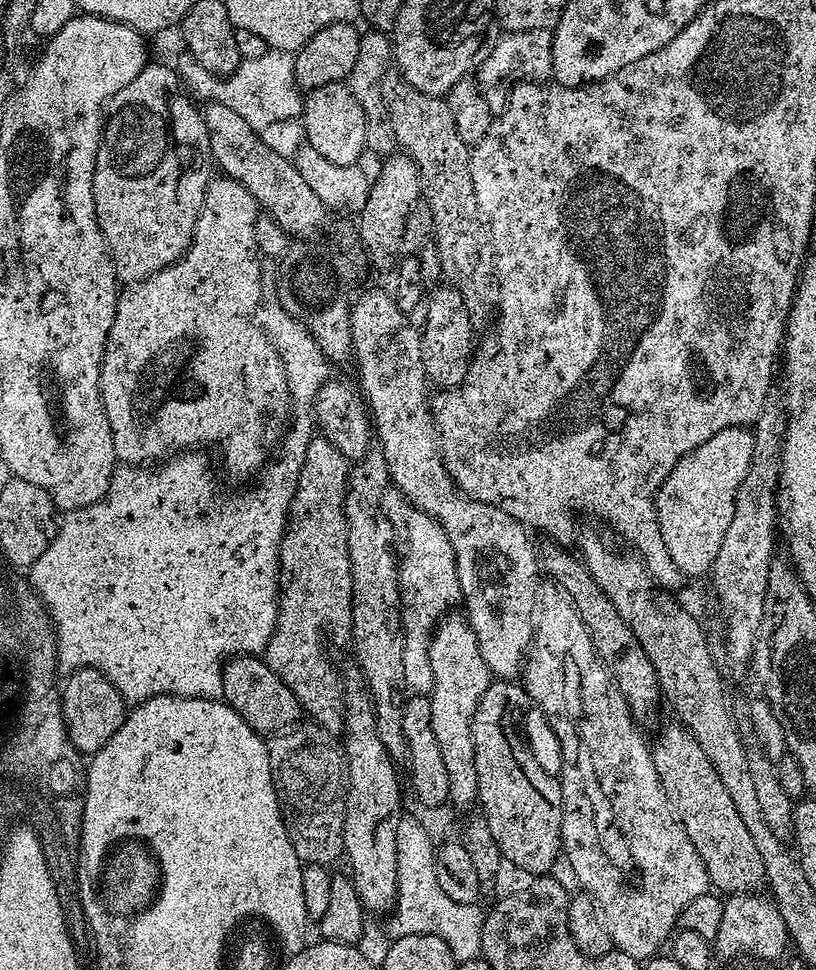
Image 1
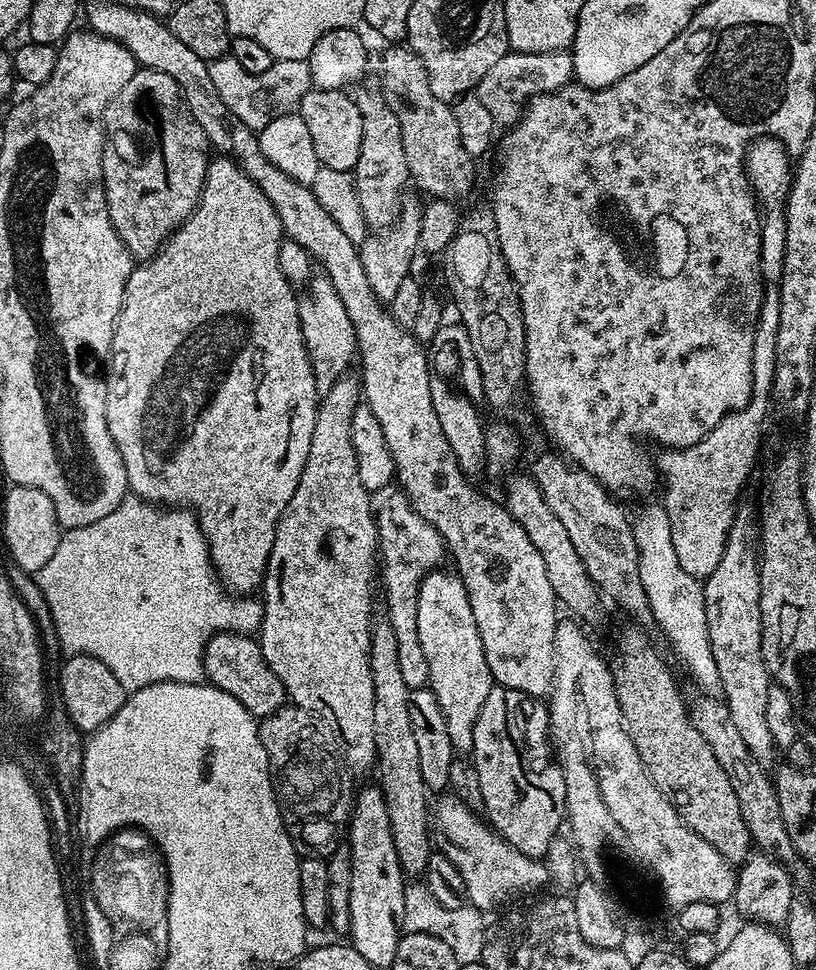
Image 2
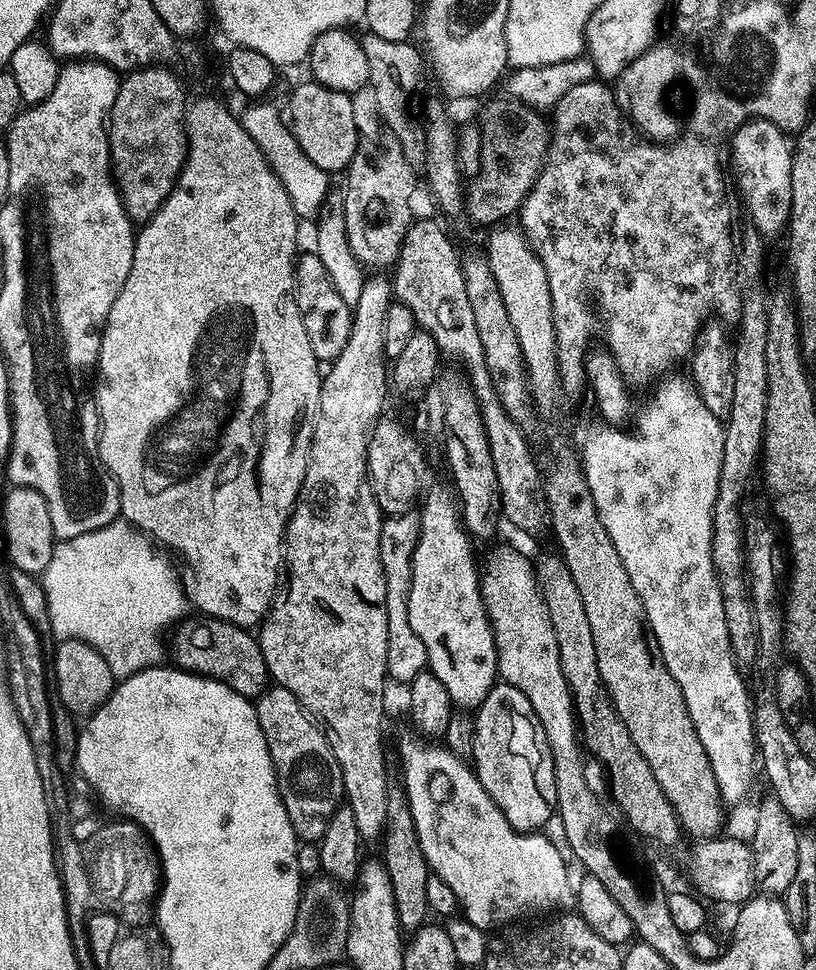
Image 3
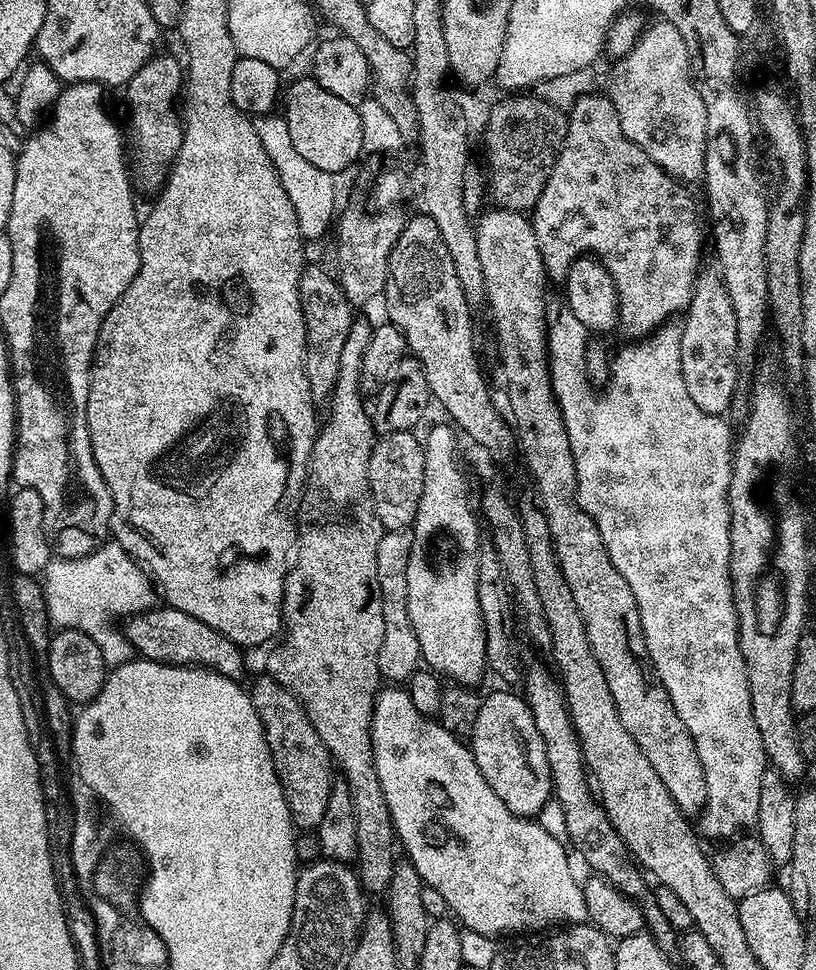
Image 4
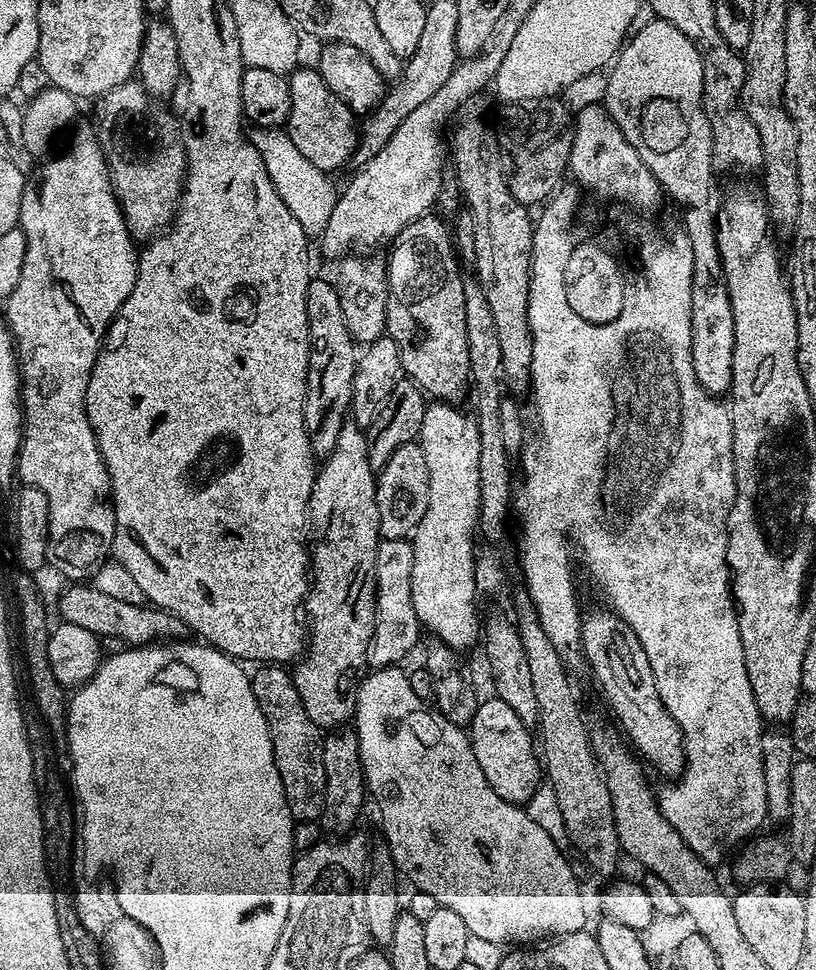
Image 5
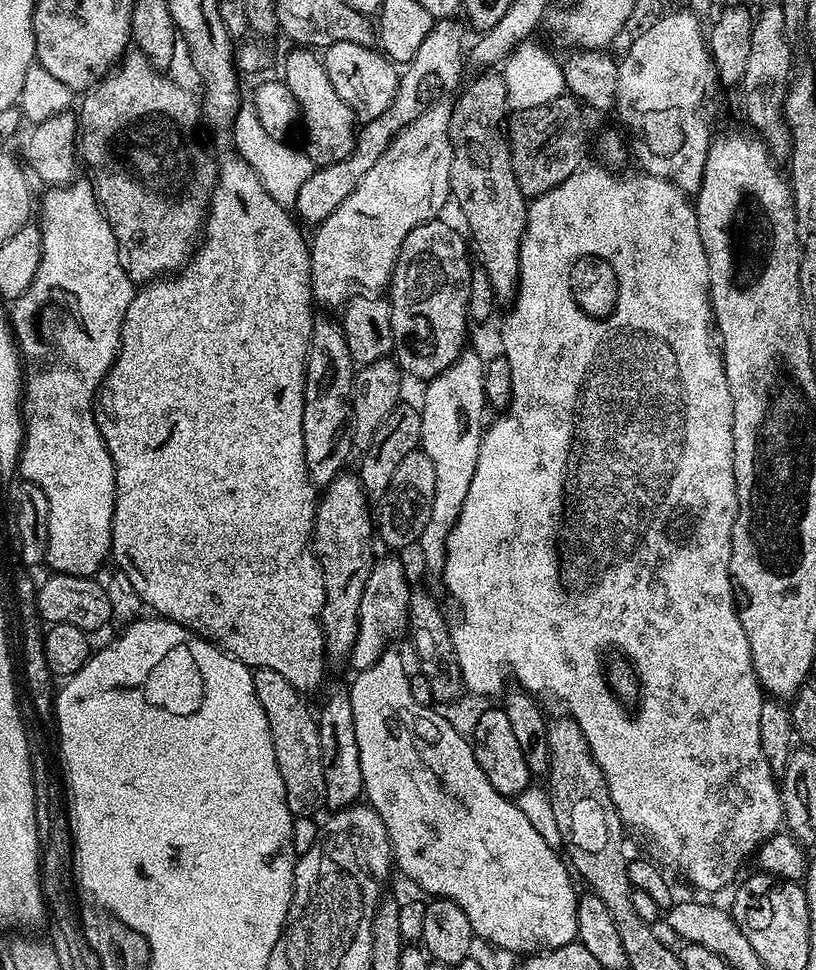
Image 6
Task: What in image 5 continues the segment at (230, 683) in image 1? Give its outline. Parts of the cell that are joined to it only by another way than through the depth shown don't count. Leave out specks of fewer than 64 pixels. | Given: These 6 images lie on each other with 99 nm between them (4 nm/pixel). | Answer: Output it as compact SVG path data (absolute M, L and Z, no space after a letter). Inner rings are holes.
M72 582L69 588L60 596L60 617L66 624L82 626L82 630L90 630L95 636L111 638L124 646L147 646L157 642L180 642L189 635L190 629L185 626L174 614L164 611L163 608L145 606L143 603L131 604L118 598L110 598L110 594L102 594L95 586L88 582Z

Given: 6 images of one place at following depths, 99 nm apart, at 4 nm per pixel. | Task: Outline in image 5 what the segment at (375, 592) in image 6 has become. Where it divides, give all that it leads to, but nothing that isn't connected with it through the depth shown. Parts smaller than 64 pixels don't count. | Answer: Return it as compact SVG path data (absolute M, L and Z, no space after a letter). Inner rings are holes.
M381 539L378 554L374 558L376 575L376 632L368 647L369 669L391 668L399 665L416 648L422 625L414 614L412 601L412 575L414 574L414 550L411 539Z

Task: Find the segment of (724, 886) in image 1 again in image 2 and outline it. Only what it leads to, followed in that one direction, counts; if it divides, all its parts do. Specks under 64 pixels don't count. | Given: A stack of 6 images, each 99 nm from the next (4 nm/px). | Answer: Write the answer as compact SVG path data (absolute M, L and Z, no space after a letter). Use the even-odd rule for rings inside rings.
M632 627L636 628L621 630L616 640L616 657L610 660L626 734L630 734L630 742L634 742L638 758L642 758L648 768L654 786L658 786L664 797L680 810L686 826L690 826L698 838L706 838L729 864L739 866L748 859L753 843L746 822L742 822L734 786L730 786L726 770L718 766L718 758L714 758L714 750L710 750L706 738L698 734L689 701L684 701L671 670L640 629L643 627Z

